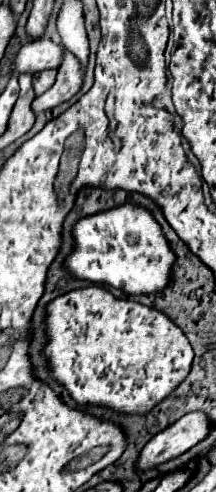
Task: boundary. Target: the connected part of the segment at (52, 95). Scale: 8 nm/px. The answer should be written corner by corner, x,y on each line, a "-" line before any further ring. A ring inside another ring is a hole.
66,50
62,66
58,68
58,76
56,76
54,86
48,92
44,92
42,96
36,96
36,100
32,102
34,114
40,114
44,110
52,110
52,108
68,102
82,88
82,82
84,82
84,70
78,64
76,56
72,56

